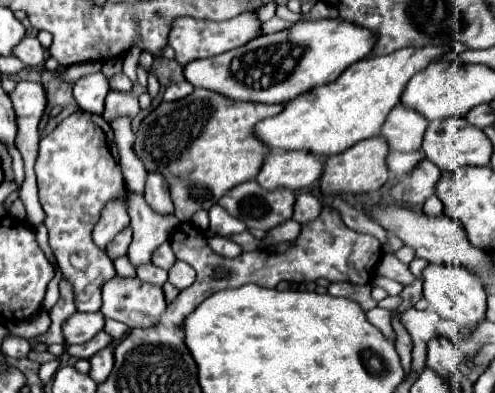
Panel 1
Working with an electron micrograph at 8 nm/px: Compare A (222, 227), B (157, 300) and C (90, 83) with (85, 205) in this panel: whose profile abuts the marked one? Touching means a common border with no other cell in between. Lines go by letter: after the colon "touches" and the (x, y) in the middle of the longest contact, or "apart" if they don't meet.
A: apart
B: touches (101, 291)
C: touches (91, 113)

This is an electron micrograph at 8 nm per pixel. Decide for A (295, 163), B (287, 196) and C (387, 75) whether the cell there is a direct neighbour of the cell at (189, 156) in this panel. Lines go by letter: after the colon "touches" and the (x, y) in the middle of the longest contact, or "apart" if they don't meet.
A: touches (262, 164)
B: touches (234, 186)
C: touches (264, 119)

